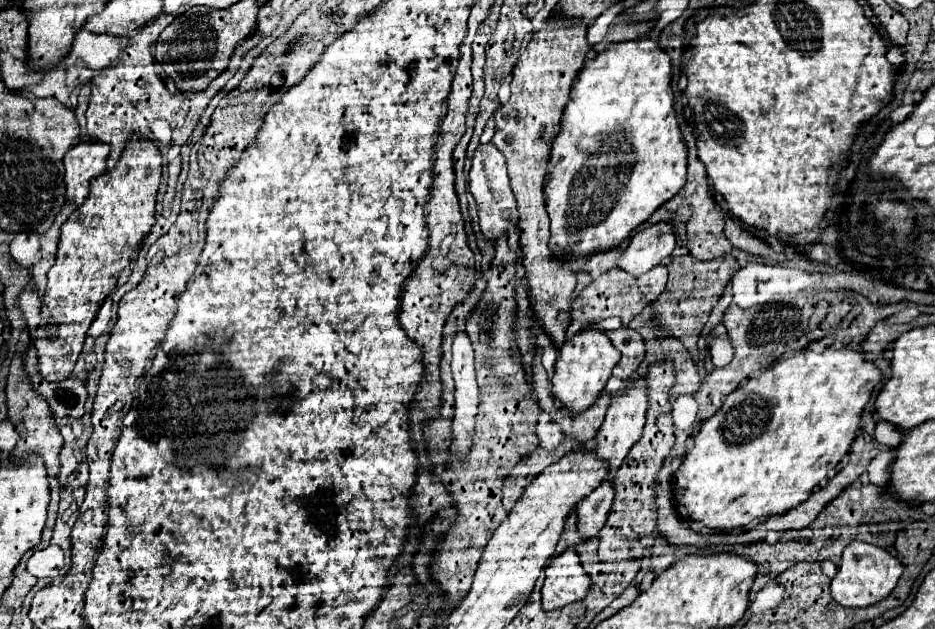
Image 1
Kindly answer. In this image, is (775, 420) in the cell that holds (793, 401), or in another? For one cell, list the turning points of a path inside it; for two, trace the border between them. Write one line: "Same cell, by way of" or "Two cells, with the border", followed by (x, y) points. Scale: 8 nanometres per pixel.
Same cell, by way of (784, 409)

